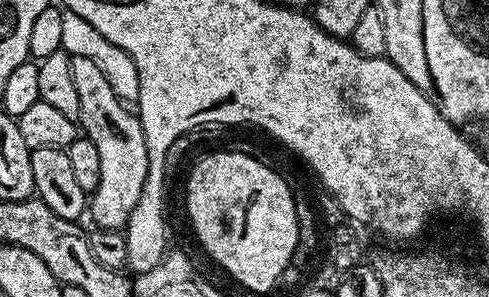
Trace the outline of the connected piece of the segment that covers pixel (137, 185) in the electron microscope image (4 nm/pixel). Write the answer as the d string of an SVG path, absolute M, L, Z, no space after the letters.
M72 56L70 78L78 93L80 110L79 126L83 134L98 148L98 161L102 169L98 173L96 188L90 193L90 215L97 228L120 231L128 223L146 182L148 150L142 133L140 116L129 104L123 103L110 89L110 81L102 77L102 69L90 61L90 57Z

